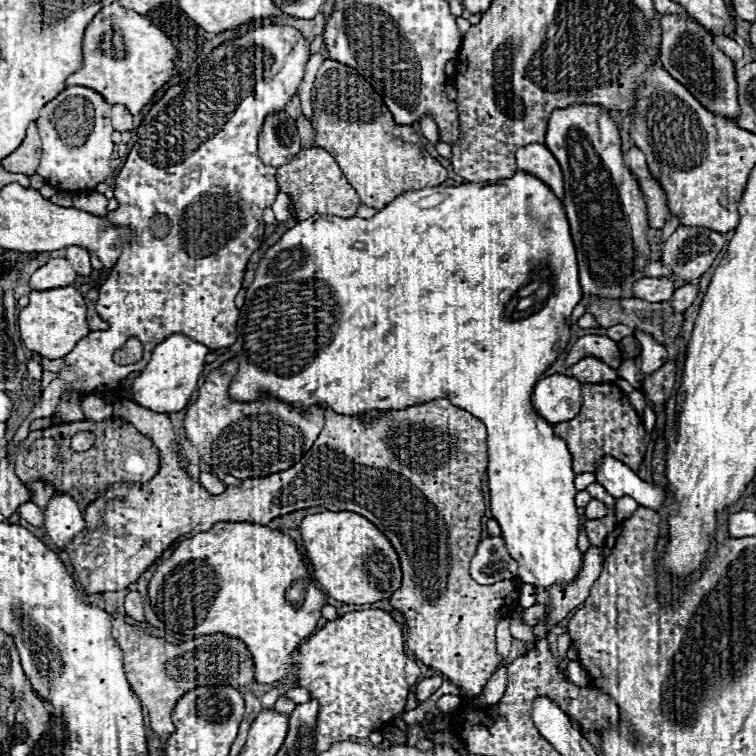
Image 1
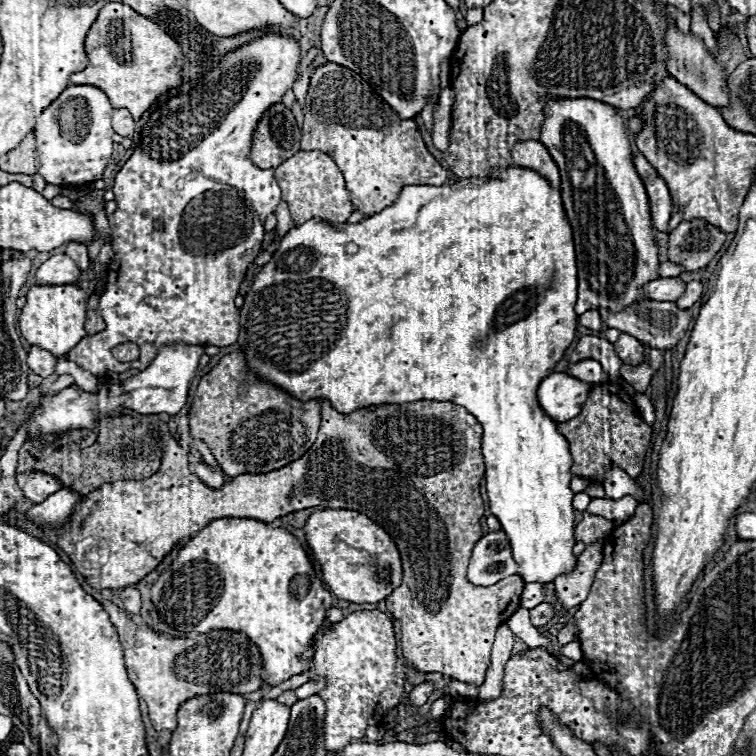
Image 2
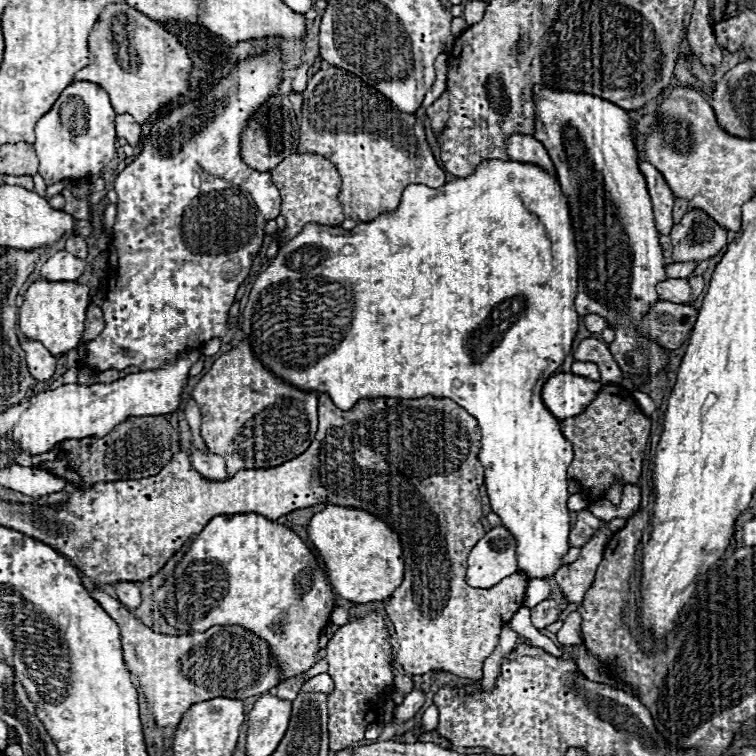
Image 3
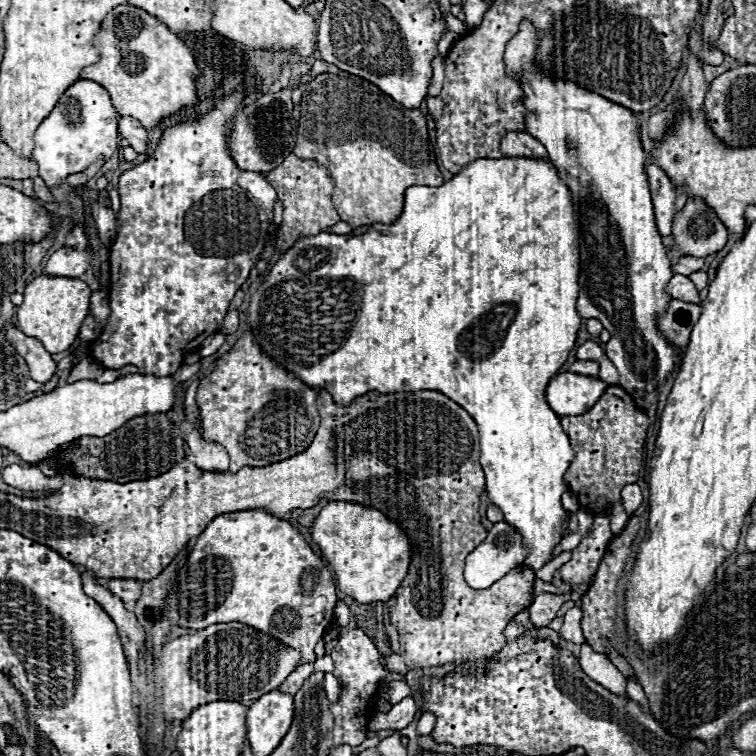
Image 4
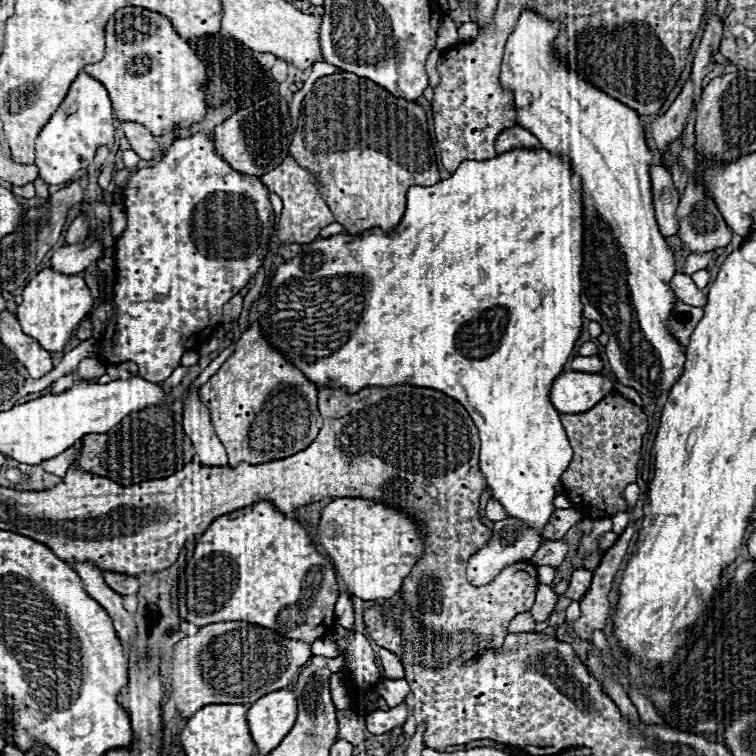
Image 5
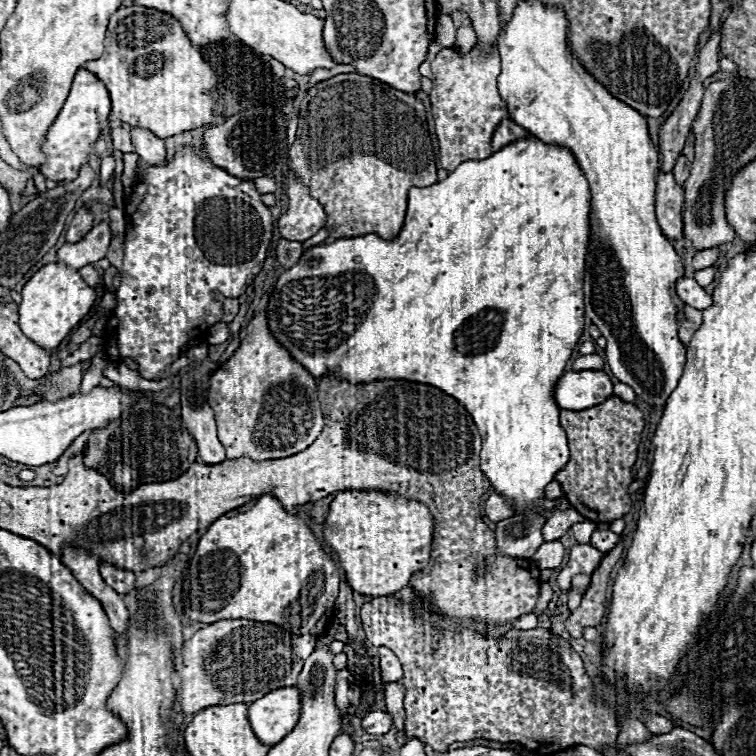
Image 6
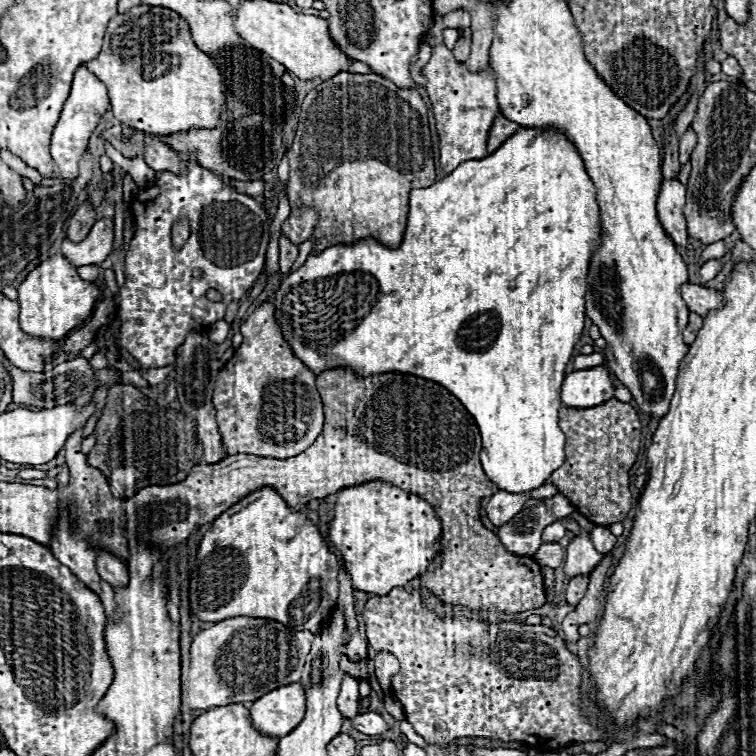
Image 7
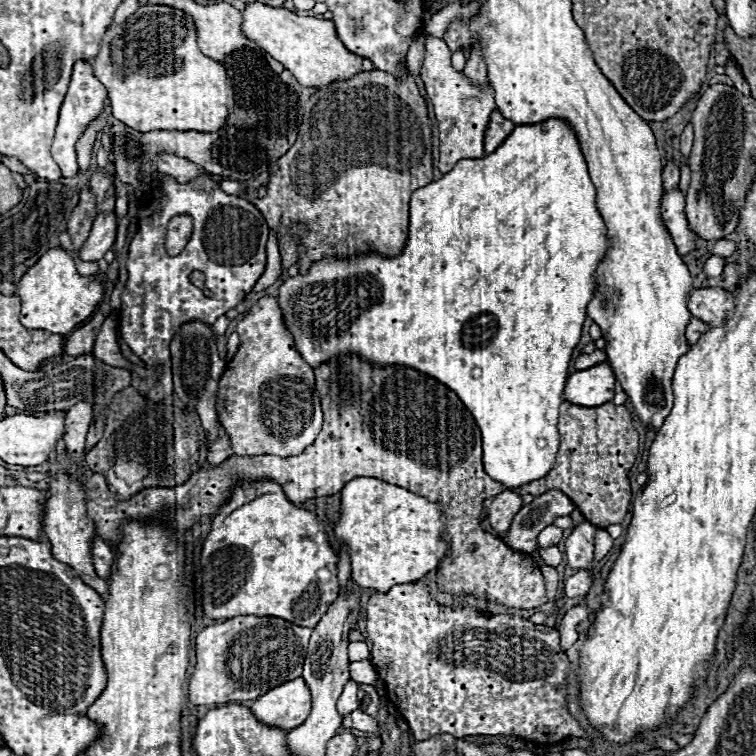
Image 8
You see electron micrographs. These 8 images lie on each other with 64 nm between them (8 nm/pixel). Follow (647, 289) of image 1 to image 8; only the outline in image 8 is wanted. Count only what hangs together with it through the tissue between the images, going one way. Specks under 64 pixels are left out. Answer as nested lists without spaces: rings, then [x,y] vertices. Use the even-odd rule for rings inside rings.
[[[694,288],[688,294],[688,308],[702,322],[720,324],[734,312],[734,302],[722,288]]]

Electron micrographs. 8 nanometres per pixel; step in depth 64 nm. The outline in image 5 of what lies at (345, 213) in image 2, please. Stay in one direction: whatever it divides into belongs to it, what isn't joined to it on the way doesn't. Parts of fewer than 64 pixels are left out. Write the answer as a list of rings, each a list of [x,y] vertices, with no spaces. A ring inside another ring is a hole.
[[[288,156],[278,168],[274,168],[272,172],[260,176],[260,180],[272,190],[276,192],[282,200],[284,200],[284,210],[278,222],[278,240],[280,244],[306,244],[318,238],[320,230],[326,228],[328,224],[334,222],[334,216],[326,204],[326,200],[322,198],[322,184],[318,184],[318,178],[302,168],[300,164],[296,164],[296,160],[292,156]]]

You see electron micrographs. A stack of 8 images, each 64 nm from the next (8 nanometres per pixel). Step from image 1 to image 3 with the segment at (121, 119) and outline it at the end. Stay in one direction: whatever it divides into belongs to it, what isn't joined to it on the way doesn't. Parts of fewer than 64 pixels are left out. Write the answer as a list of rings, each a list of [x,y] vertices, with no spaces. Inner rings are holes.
[[[116,114],[116,134],[118,134],[118,138],[128,140],[128,144],[138,146],[138,142],[140,142],[140,124],[128,114]]]

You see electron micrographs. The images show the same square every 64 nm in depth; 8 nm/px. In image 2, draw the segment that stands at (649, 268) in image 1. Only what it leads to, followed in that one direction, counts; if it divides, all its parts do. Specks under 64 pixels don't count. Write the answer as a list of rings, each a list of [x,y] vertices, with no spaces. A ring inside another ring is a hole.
[[[662,262],[662,264],[658,266],[658,272],[660,272],[662,278],[674,278],[674,276],[680,276],[684,270],[682,270],[680,266],[672,264],[672,262]]]

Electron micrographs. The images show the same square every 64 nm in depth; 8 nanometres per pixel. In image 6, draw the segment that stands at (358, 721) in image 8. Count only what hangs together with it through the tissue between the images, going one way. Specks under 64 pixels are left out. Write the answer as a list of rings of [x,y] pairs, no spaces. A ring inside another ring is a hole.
[[[376,710],[376,712],[368,712],[364,718],[362,718],[362,728],[368,732],[368,734],[376,734],[376,736],[382,736],[390,730],[392,726],[392,714],[388,712],[382,712],[382,710]]]

